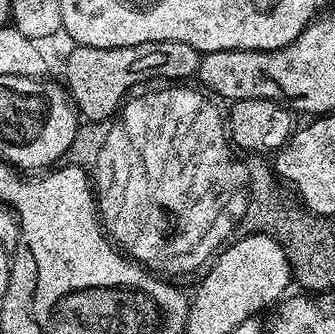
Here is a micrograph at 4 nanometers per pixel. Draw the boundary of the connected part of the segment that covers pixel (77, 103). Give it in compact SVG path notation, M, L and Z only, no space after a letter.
M147 41L134 47L109 49L77 45L62 66L63 84L77 114L85 122L104 123L119 114L126 98L135 90L132 88L143 81L165 77L165 82L180 83L188 79L184 77L195 78L201 56L194 47L177 41Z

